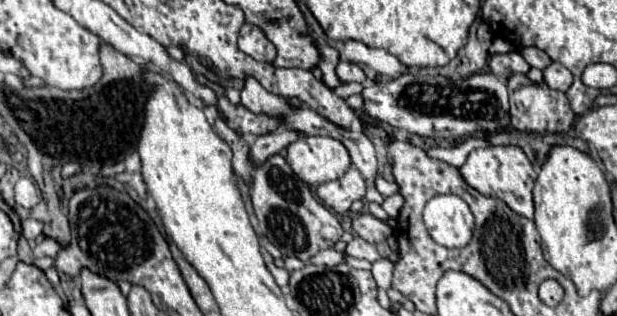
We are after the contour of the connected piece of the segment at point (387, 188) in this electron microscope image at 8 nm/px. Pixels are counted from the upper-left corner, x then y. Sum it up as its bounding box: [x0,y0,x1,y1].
[375,177,399,197]

